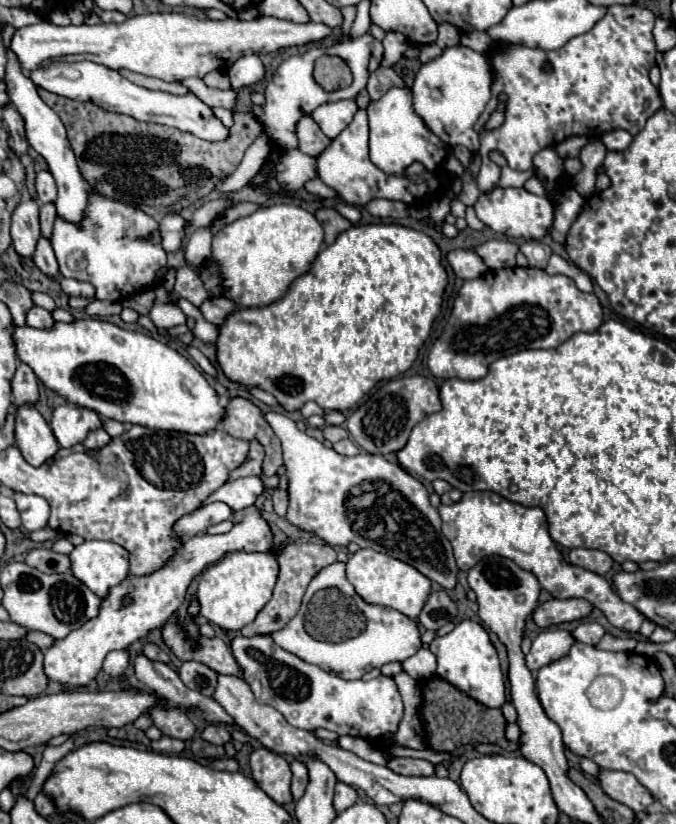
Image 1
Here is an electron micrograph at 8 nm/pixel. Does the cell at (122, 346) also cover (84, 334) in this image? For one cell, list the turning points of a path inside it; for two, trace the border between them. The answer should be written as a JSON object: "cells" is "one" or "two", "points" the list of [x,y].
{"cells":"one","points":[[103,344]]}

